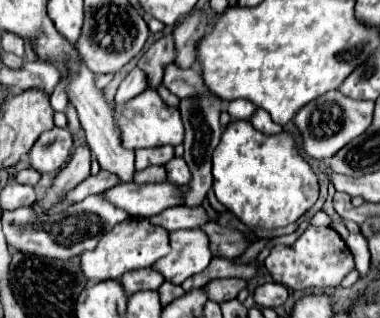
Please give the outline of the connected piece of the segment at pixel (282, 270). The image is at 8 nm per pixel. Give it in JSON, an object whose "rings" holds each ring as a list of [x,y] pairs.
{"rings":[[[310,226],[292,246],[274,246],[264,260],[264,266],[272,274],[274,282],[284,284],[292,290],[308,290],[308,288],[334,288],[338,286],[348,272],[354,270],[354,258],[346,246],[346,242],[338,236],[330,226]]]}

